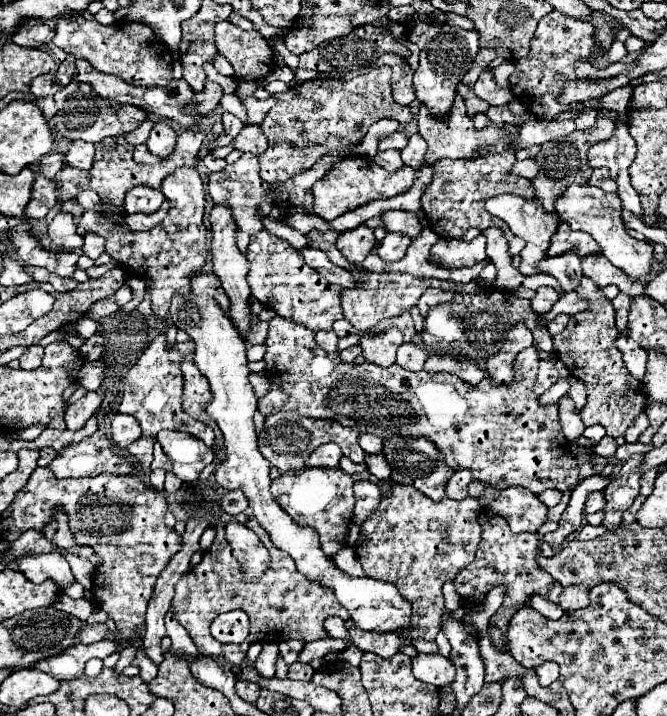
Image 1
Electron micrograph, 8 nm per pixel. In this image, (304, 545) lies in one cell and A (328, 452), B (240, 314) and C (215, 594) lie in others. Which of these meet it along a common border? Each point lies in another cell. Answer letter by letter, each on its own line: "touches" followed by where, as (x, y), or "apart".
A: apart
B: touches (235, 326)
C: touches (295, 565)

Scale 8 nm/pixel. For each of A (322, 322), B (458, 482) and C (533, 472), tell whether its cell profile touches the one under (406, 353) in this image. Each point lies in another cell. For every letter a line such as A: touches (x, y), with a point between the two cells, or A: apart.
A: apart
B: apart
C: touches (408, 369)

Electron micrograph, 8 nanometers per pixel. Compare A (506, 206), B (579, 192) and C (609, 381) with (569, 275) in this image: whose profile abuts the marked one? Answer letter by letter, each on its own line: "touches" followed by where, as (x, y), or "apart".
A: touches (539, 264)
B: apart
C: touches (579, 283)

